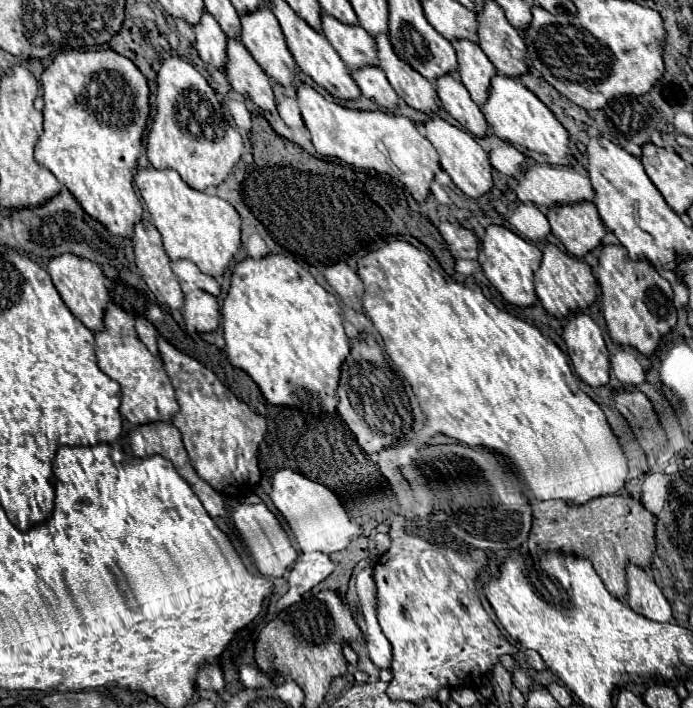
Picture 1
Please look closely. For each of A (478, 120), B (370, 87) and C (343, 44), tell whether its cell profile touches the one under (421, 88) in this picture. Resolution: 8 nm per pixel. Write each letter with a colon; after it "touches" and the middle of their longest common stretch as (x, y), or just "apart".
A: touches (437, 95)
B: touches (390, 82)
C: touches (376, 50)

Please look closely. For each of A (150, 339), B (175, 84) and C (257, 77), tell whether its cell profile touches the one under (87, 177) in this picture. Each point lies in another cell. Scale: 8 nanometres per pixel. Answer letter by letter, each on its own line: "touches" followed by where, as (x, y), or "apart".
A: apart
B: touches (144, 137)
C: apart

